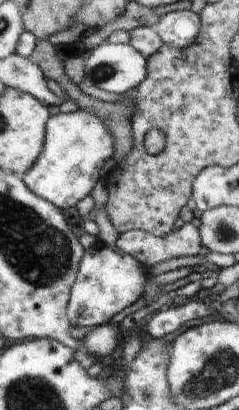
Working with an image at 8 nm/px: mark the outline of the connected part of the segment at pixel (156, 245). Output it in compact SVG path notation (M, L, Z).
M184 223L178 230L160 237L138 229L119 233L116 247L146 266L179 257L202 255L205 252L199 228L192 223Z

